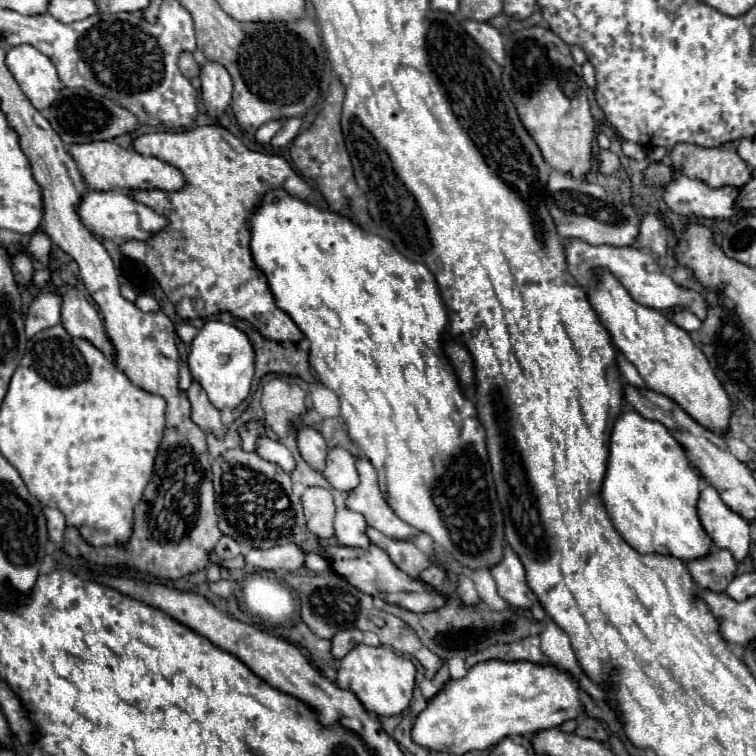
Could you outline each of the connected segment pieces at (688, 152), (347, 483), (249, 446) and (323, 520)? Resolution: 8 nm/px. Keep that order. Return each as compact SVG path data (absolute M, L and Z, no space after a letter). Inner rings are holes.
M678 143L670 151L670 159L672 159L672 167L682 169L684 175L688 175L692 179L700 179L702 183L708 183L708 187L724 187L724 185L744 187L744 183L748 183L748 179L752 179L752 171L736 153L734 143L724 143L720 147L700 147L700 145L692 145L692 143Z
M342 447L330 449L328 459L326 459L324 477L338 491L352 491L352 487L360 483L356 475L356 457Z
M256 421L246 423L244 427L240 427L240 437L242 437L242 449L244 451L254 451L254 443L258 437L264 435L264 427L258 425Z
M308 487L302 493L302 507L304 507L304 517L306 517L308 529L320 539L330 539L334 535L332 493L324 487Z

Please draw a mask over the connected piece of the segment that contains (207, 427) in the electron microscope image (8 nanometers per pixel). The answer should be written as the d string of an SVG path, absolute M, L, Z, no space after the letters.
M192 381L190 389L186 391L190 403L192 403L192 421L204 431L204 433L210 433L218 439L222 439L228 431L228 427L220 421L220 411L214 409L206 397L206 393L202 391L202 387Z

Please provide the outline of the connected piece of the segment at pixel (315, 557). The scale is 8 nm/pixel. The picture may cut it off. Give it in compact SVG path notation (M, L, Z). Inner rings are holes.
M308 553L306 555L306 569L310 571L316 571L316 573L322 573L322 571L328 571L330 569L330 559L326 555L320 555L320 553Z

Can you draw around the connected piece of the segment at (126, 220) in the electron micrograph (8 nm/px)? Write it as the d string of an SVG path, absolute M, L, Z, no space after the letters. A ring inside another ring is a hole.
M88 191L88 195L84 195L84 203L80 203L80 219L84 219L84 225L92 233L104 239L146 241L166 225L164 217L154 213L150 207L136 203L130 195L124 195L122 191Z

